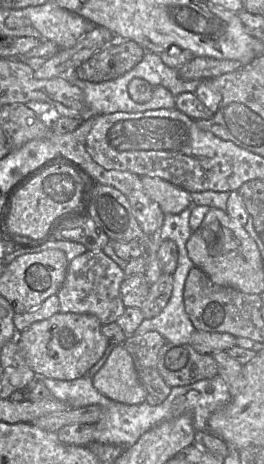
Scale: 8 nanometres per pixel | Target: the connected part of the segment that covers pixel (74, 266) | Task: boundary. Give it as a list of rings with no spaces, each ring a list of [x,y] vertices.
[[[87,250],[69,262],[65,280],[57,293],[60,312],[94,315],[102,325],[116,322],[124,314],[126,309],[120,293],[120,287],[125,278],[124,270],[104,252]]]

